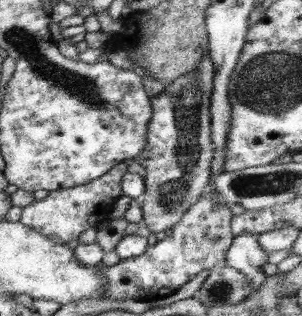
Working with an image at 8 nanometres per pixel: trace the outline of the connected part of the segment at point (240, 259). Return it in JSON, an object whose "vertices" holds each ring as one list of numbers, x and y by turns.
{"vertices":[[251,231,234,236,225,258,226,265,244,272,250,278,252,292,266,279,262,266,267,260,267,252,258,243,258,235]]}

